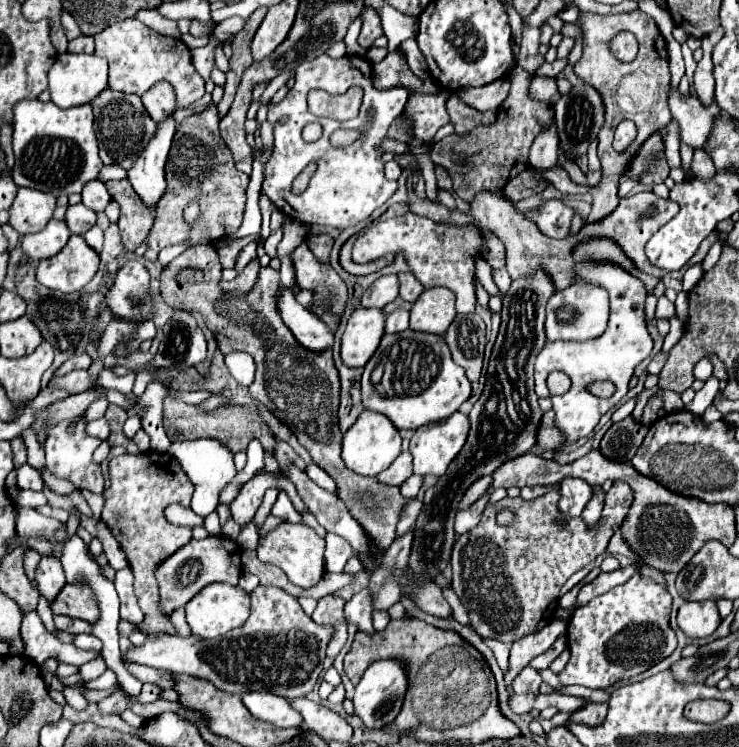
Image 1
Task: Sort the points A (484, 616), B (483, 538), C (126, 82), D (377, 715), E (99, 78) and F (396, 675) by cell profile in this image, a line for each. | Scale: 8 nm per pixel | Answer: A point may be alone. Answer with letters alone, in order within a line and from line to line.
A B
C
D F
E

